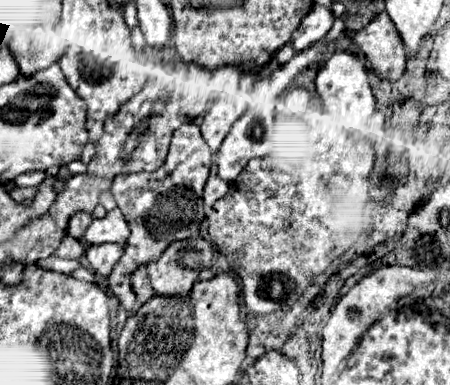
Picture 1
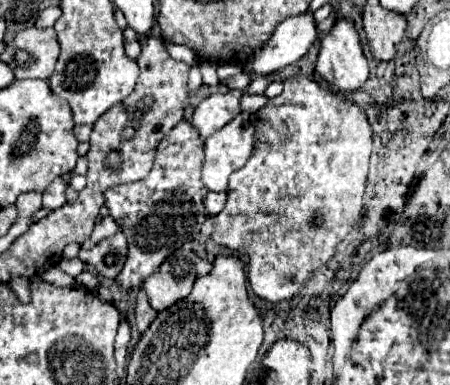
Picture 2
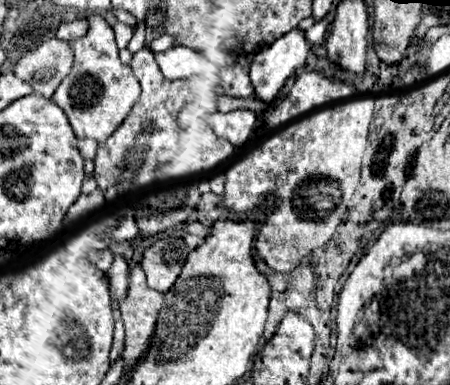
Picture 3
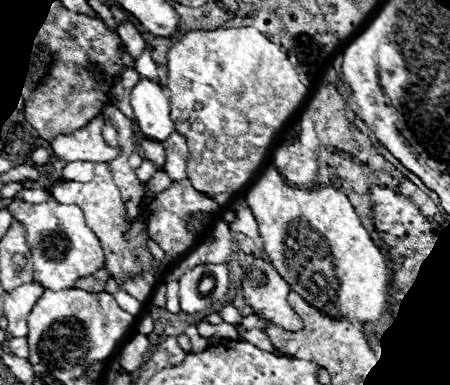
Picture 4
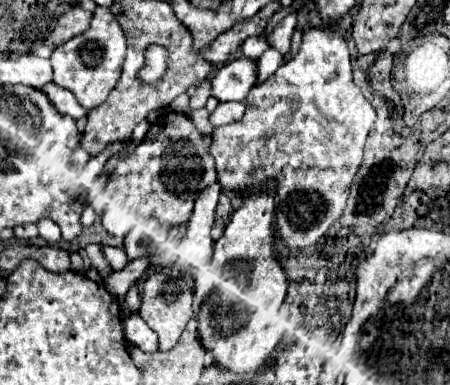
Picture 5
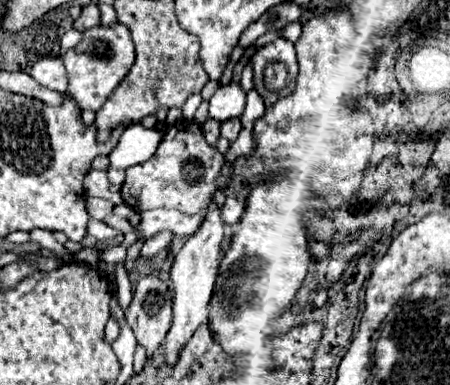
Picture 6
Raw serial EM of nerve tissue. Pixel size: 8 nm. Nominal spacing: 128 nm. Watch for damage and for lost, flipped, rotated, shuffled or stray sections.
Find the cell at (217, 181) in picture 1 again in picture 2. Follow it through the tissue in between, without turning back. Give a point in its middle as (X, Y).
(214, 202)

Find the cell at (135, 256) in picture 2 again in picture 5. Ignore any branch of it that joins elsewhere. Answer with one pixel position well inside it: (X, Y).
(163, 177)

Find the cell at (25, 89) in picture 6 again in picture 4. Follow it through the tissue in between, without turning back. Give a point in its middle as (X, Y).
(95, 283)

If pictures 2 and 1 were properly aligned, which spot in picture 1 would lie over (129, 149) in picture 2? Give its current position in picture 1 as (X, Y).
(140, 143)

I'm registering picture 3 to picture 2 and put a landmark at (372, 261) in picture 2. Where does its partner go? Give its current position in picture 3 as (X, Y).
(371, 243)

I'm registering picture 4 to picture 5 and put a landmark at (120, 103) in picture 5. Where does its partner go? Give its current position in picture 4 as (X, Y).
(110, 238)

